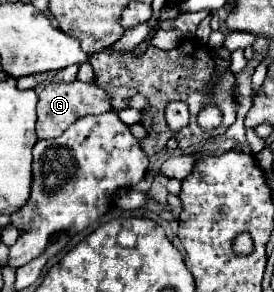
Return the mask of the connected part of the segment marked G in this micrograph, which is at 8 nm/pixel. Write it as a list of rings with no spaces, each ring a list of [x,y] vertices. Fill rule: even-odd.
[[[49,82],[49,84],[39,84],[35,88],[37,96],[39,96],[39,104],[37,104],[37,138],[39,140],[51,140],[51,138],[59,138],[65,128],[69,128],[75,120],[79,120],[81,116],[87,114],[103,114],[111,110],[111,98],[109,94],[95,86],[95,84],[85,84],[85,82]]]

